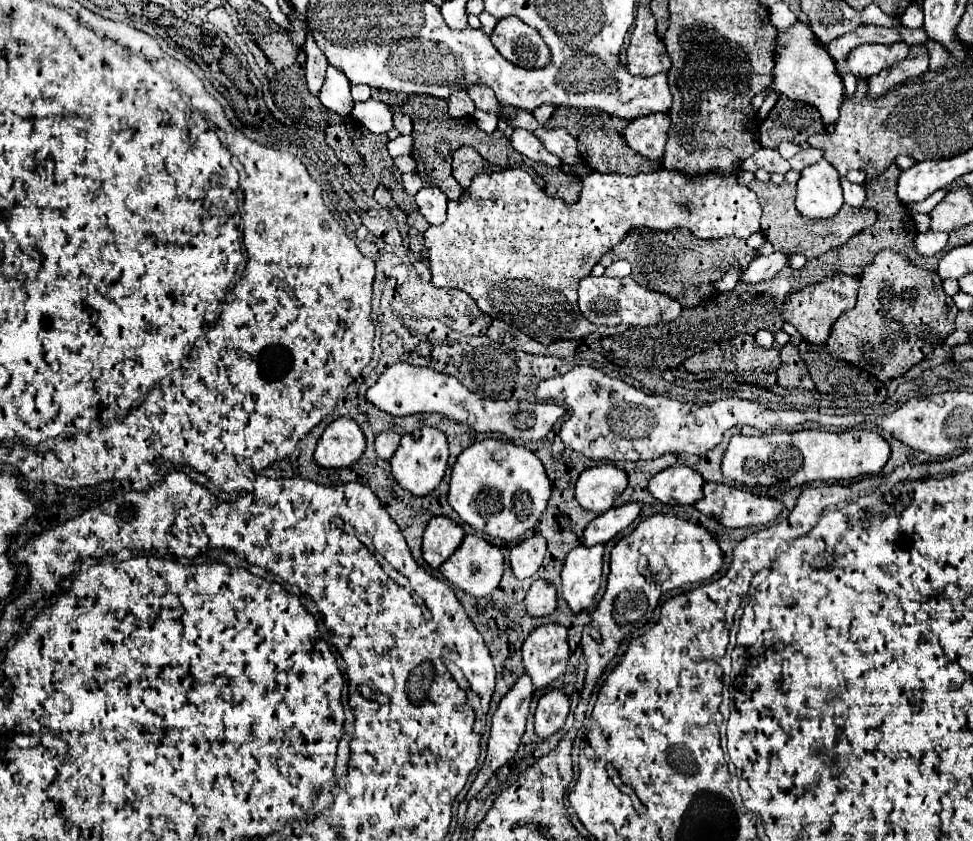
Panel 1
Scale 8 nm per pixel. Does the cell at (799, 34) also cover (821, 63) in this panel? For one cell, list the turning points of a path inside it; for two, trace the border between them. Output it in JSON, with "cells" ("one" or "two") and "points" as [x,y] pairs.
{"cells":"one","points":[[806,49]]}

